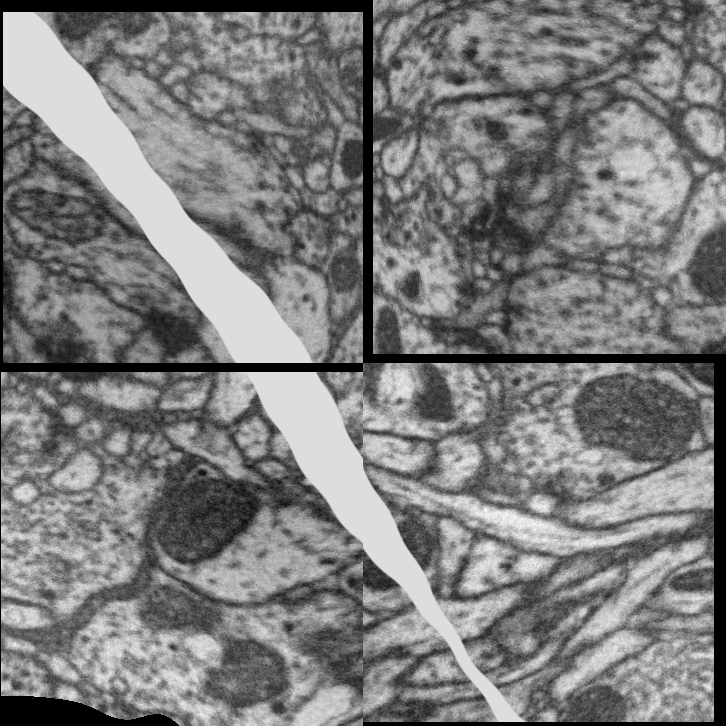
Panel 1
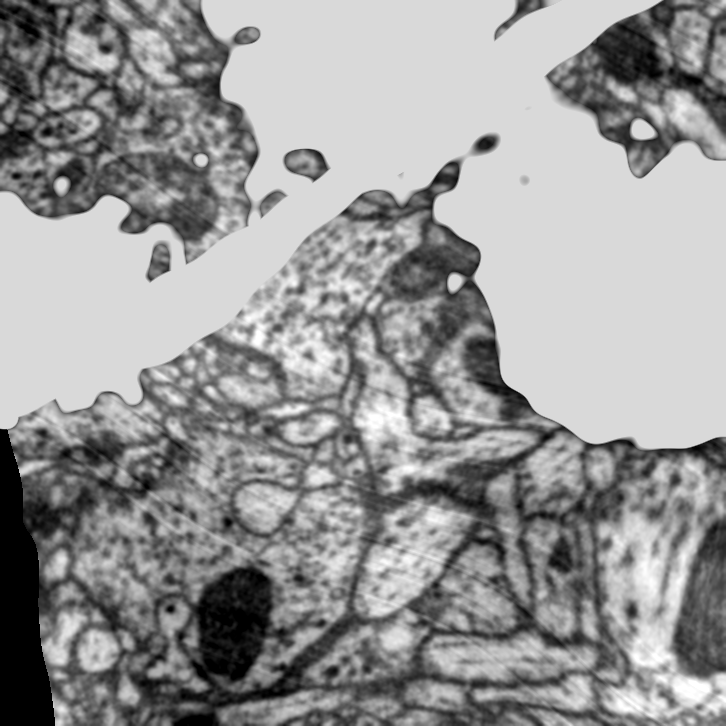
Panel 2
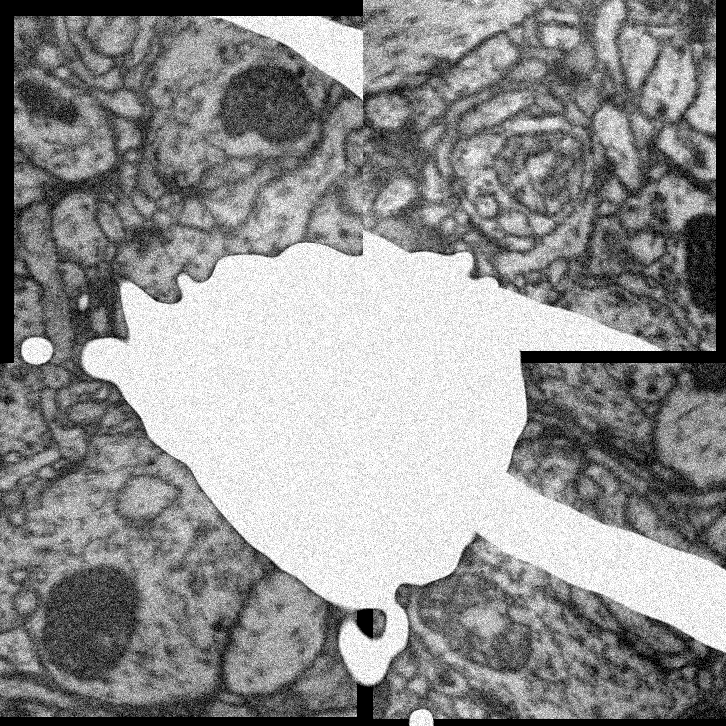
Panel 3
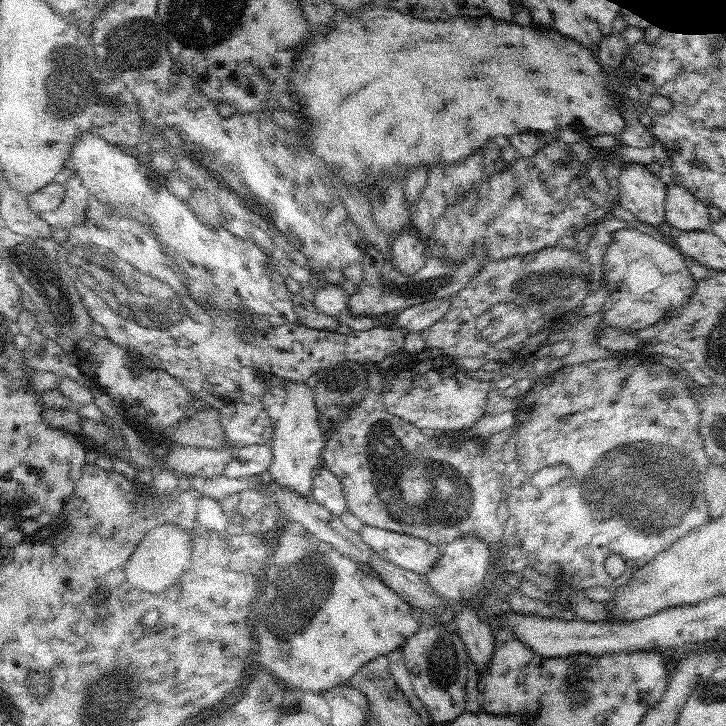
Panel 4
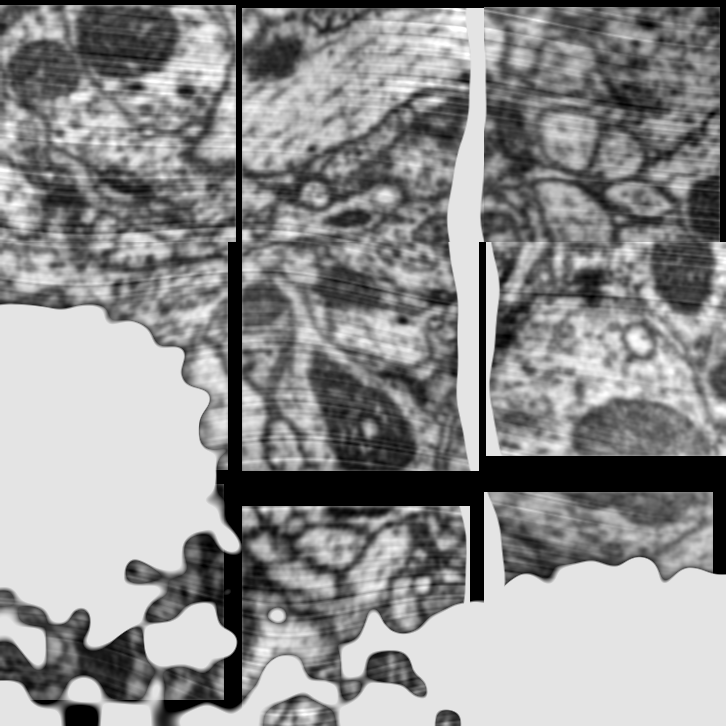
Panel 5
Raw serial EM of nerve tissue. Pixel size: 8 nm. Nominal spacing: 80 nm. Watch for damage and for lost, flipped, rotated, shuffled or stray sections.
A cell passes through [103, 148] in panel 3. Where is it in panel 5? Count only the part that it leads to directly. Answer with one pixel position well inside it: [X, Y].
[344, 414]

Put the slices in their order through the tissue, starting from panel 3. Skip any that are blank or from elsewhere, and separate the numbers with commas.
3, 2, 5, 4, 1

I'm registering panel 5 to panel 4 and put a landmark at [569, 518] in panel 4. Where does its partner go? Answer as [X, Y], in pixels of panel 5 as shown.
[544, 502]

